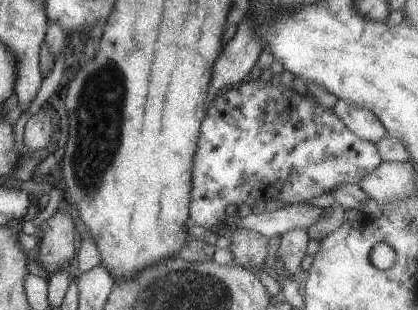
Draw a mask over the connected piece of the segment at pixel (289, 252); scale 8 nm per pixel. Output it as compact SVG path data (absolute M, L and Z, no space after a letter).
M303 228L289 230L280 236L276 255L291 276L296 275L301 270L300 262L305 256L307 242L309 242L307 231Z

